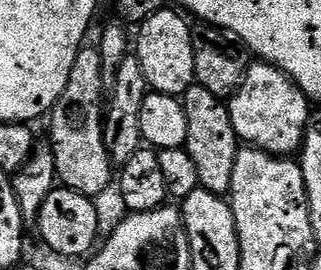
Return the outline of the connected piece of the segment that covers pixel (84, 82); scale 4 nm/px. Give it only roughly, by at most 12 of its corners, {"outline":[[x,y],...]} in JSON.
{"outline":[[81,47],[52,107],[63,186],[97,197],[114,183],[104,144],[106,80]]}

